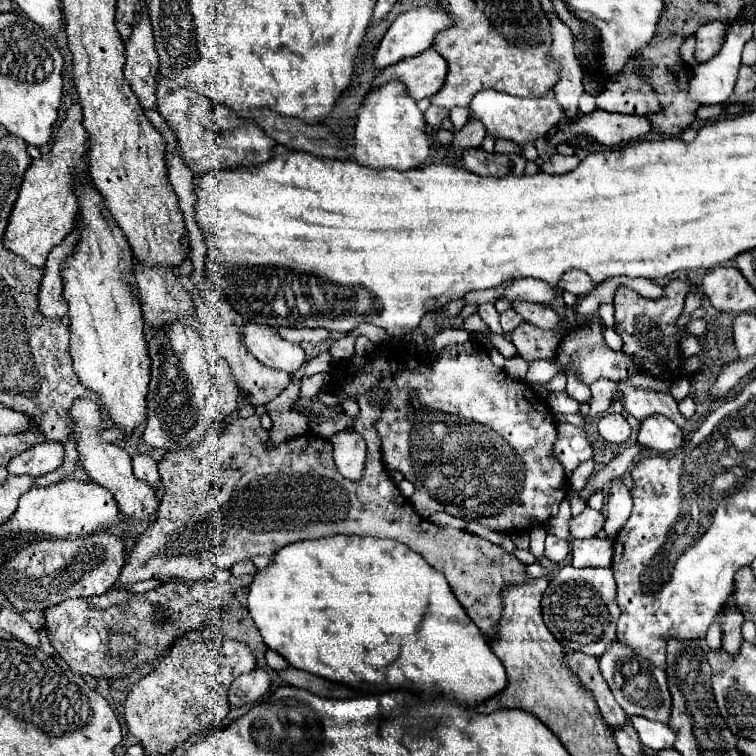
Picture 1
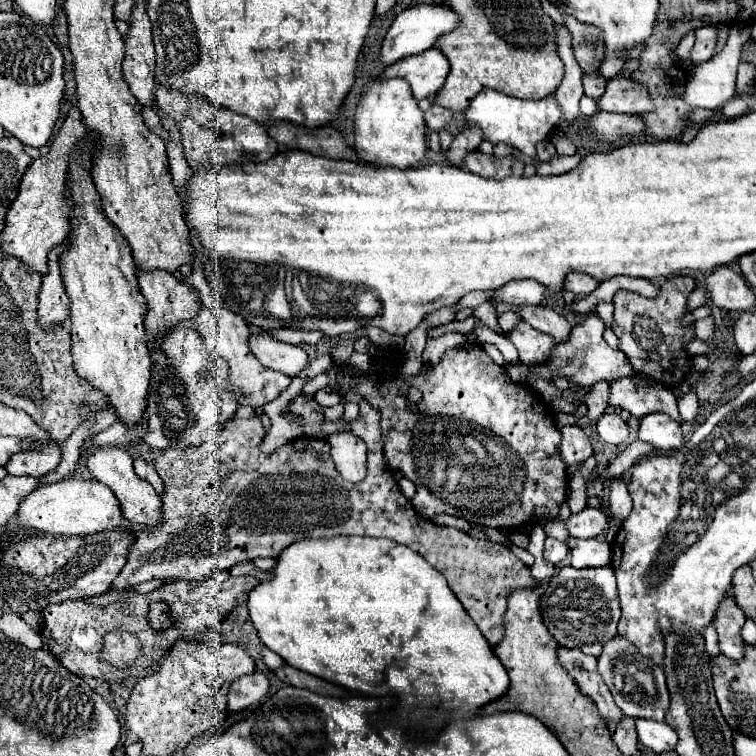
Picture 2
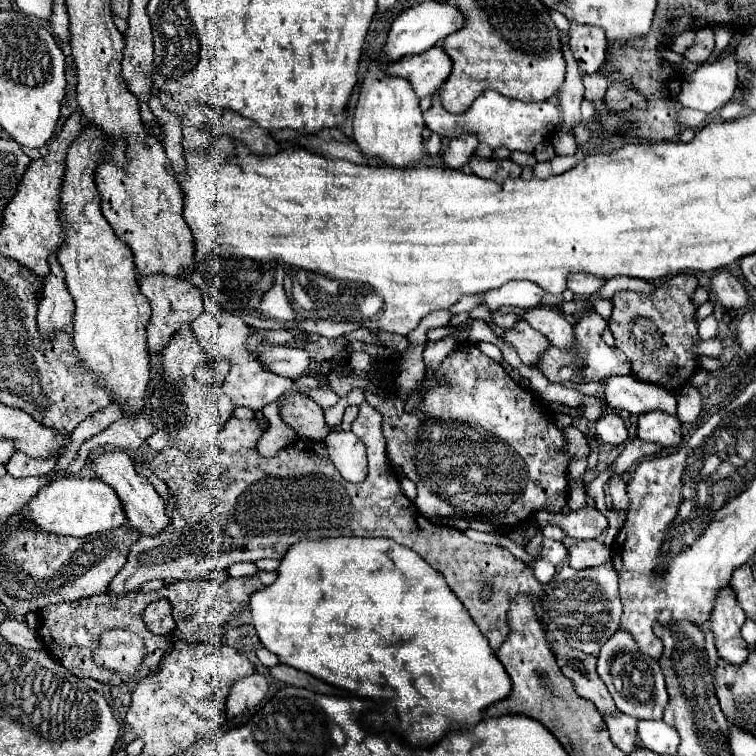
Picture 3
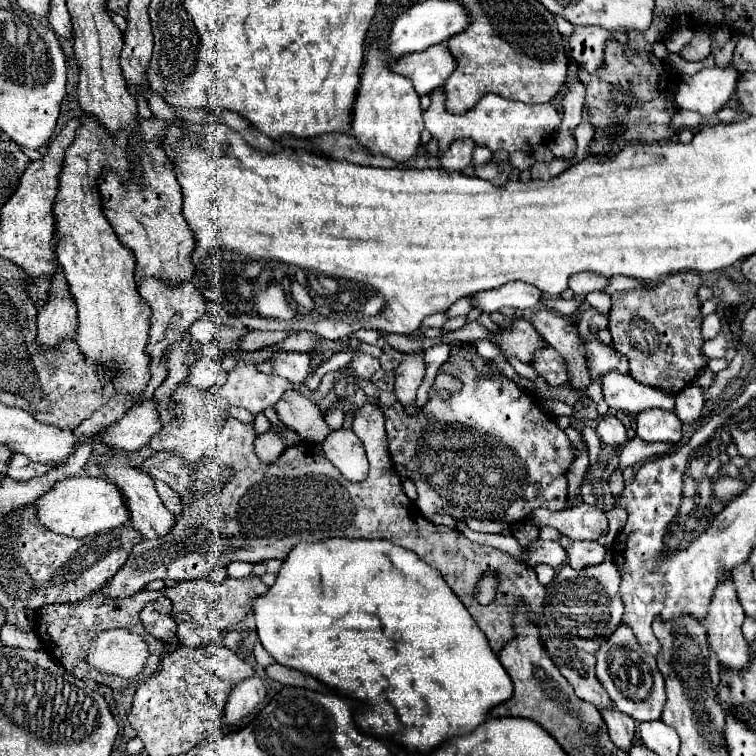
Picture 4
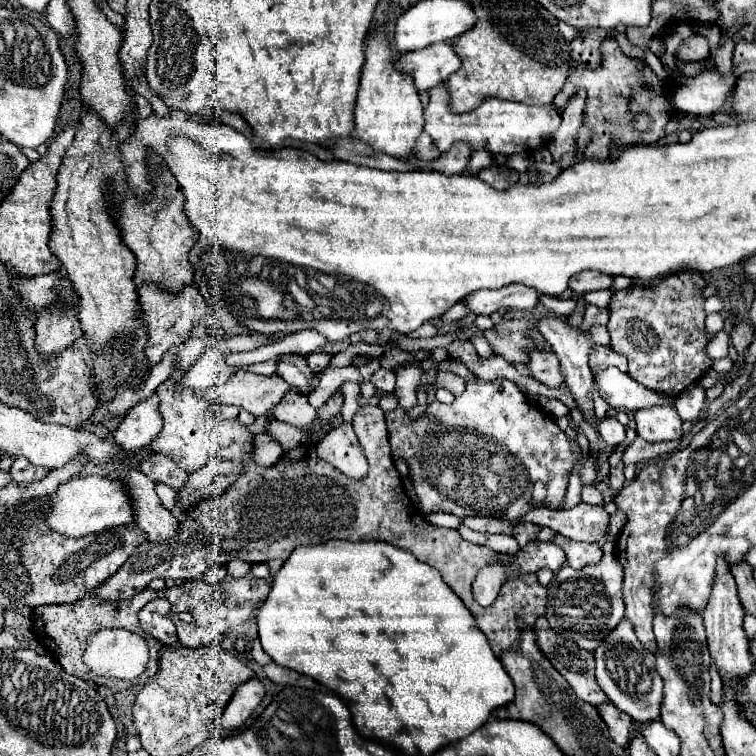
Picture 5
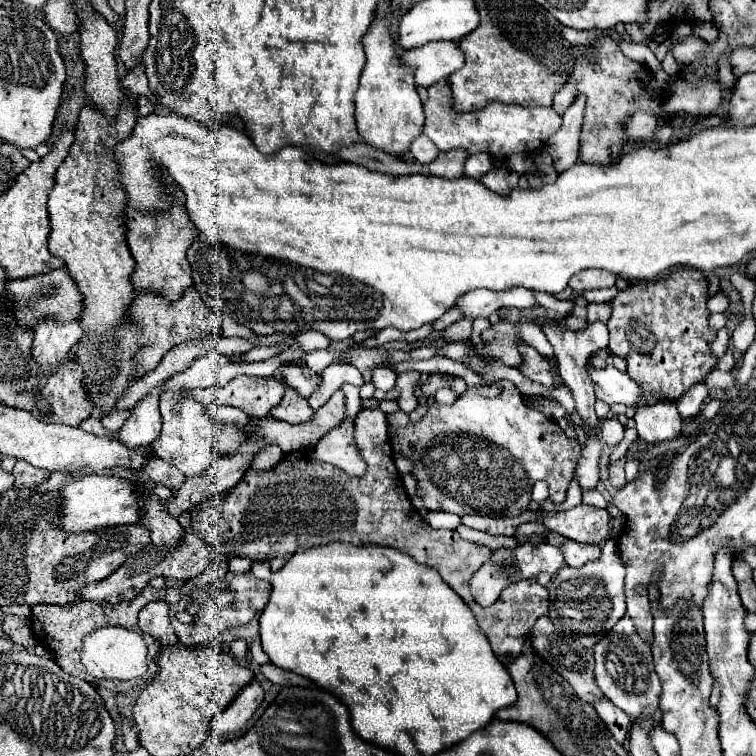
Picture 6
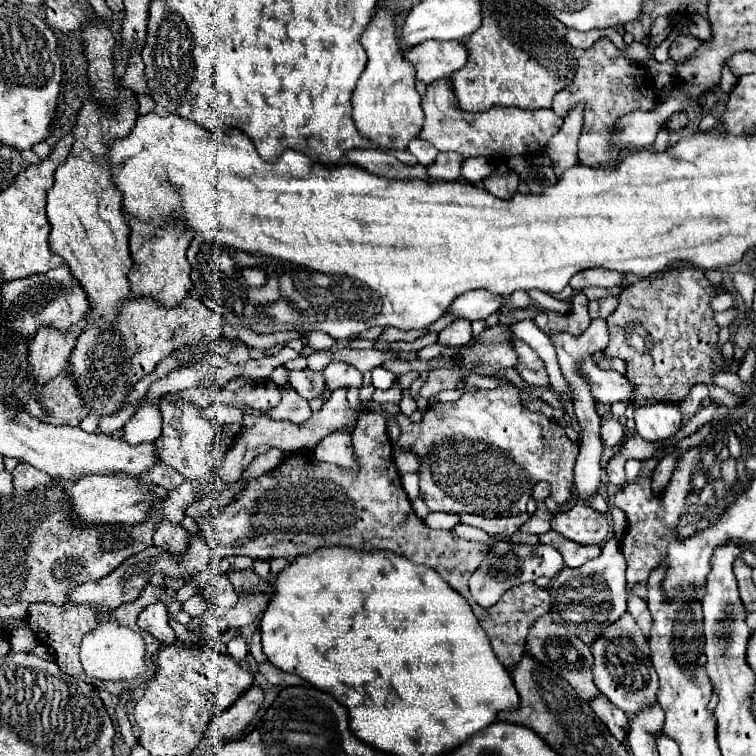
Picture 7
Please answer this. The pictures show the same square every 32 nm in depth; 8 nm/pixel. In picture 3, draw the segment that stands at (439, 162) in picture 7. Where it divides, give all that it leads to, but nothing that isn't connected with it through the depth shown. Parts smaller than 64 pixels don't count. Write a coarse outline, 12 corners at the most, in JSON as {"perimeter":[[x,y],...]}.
{"perimeter":[[464,134],[450,142],[444,152],[448,168],[464,168],[480,140]]}

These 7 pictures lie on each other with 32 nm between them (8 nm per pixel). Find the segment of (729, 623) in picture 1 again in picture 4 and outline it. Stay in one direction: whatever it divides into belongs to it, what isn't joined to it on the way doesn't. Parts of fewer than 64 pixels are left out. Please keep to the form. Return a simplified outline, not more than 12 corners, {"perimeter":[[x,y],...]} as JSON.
{"perimeter":[[732,582],[716,588],[704,620],[712,650],[726,668],[750,662],[740,630],[746,614]]}

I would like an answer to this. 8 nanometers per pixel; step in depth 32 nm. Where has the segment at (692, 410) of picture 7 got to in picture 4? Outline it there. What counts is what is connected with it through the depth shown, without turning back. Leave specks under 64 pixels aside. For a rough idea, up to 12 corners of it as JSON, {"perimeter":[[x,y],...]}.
{"perimeter":[[699,386],[676,394],[675,412],[682,422],[694,422],[704,406]]}

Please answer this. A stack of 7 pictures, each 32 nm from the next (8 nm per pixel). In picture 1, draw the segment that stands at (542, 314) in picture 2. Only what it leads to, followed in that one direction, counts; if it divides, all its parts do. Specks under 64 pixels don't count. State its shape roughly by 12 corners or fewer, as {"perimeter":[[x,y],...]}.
{"perimeter":[[512,302],[526,322],[558,328],[558,314],[538,302]]}

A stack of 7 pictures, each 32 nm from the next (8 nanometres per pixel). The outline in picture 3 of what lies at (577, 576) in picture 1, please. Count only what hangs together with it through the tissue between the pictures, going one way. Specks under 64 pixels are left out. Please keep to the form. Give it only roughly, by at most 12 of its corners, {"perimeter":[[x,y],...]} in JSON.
{"perimeter":[[610,562],[546,584],[550,638],[592,656],[622,604]]}

